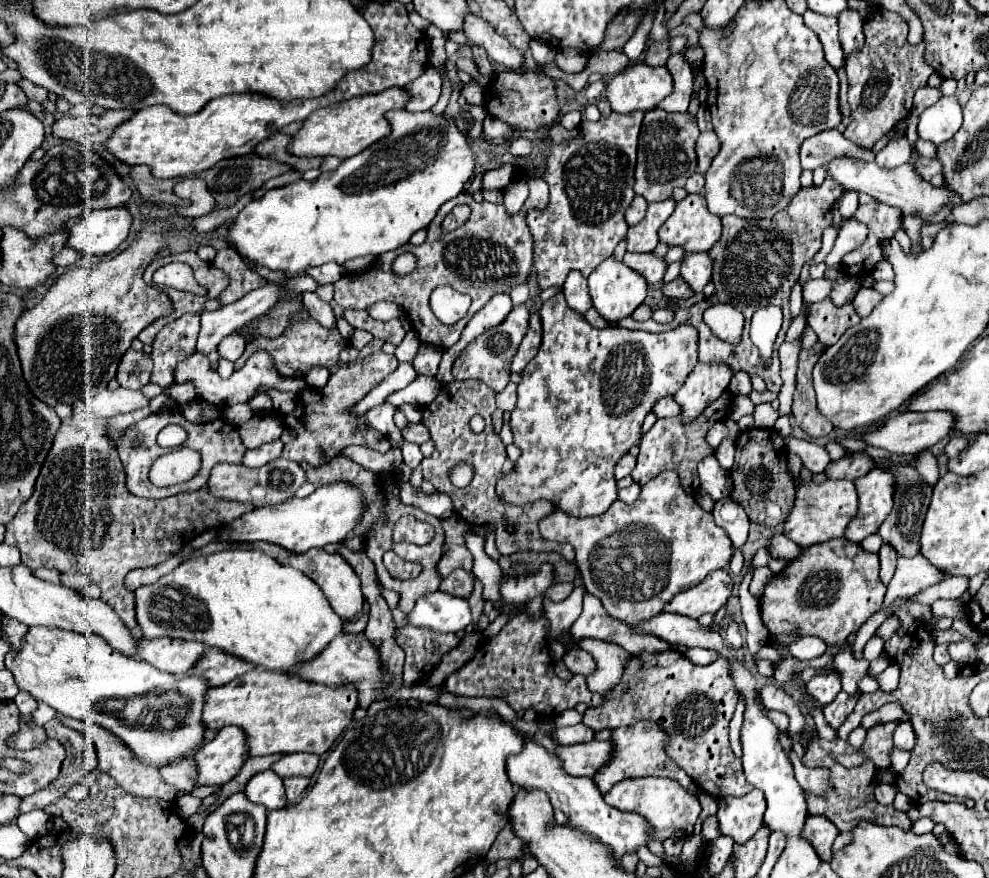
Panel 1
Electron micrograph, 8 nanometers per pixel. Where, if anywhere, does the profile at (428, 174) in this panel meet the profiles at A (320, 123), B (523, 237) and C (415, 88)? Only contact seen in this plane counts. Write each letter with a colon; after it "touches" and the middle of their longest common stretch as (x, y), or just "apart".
A: touches (378, 139)
B: touches (442, 205)
C: touches (416, 111)

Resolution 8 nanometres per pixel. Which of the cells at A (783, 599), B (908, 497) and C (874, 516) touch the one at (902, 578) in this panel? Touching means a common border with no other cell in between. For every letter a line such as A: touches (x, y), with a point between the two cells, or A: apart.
A: touches (884, 596)
B: touches (909, 556)
C: apart

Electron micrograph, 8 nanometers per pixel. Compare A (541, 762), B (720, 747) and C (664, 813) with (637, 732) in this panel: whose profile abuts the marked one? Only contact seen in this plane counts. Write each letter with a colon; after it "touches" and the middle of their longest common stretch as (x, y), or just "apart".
A: touches (596, 786)
B: touches (664, 747)
C: touches (654, 776)

